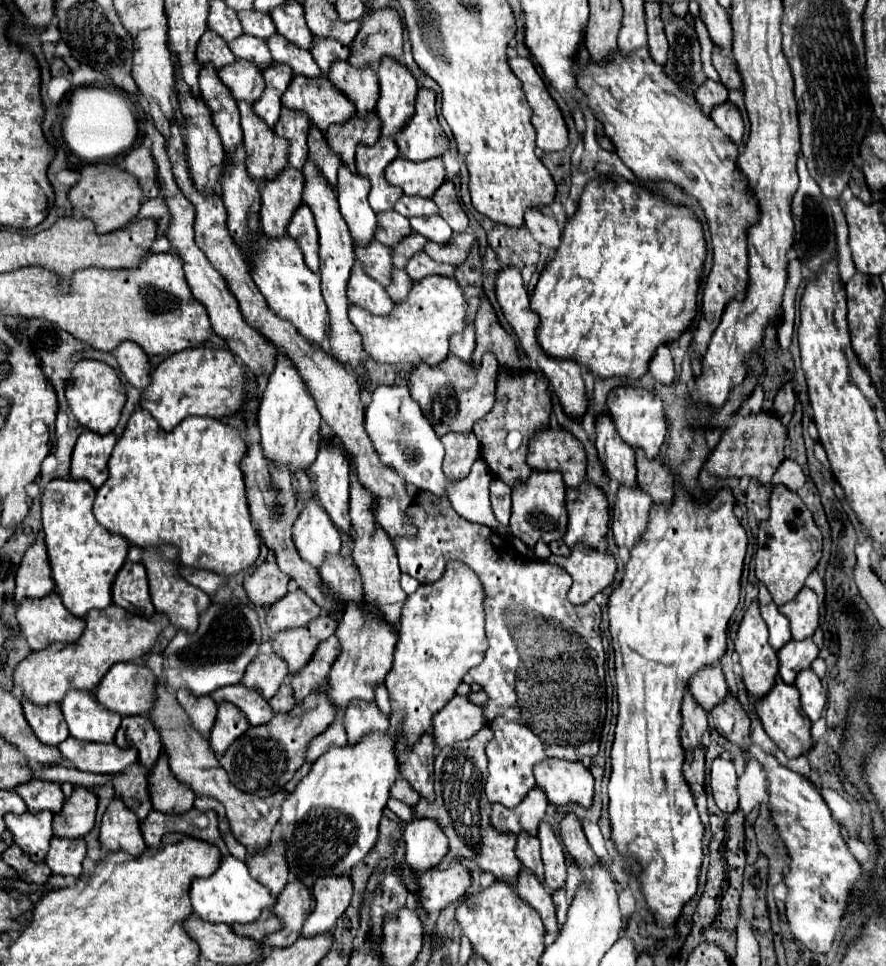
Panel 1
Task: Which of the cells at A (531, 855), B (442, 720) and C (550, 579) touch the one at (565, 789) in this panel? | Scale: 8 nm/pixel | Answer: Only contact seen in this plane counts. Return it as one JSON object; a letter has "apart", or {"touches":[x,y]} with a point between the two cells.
{"A":"apart","B":"apart","C":{"touches":[554,758]}}

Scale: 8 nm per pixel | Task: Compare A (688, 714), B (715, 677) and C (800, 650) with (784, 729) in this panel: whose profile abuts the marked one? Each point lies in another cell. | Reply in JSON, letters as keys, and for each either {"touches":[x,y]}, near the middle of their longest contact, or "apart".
{"A":"apart","B":"apart","C":{"touches":[784,681]}}

